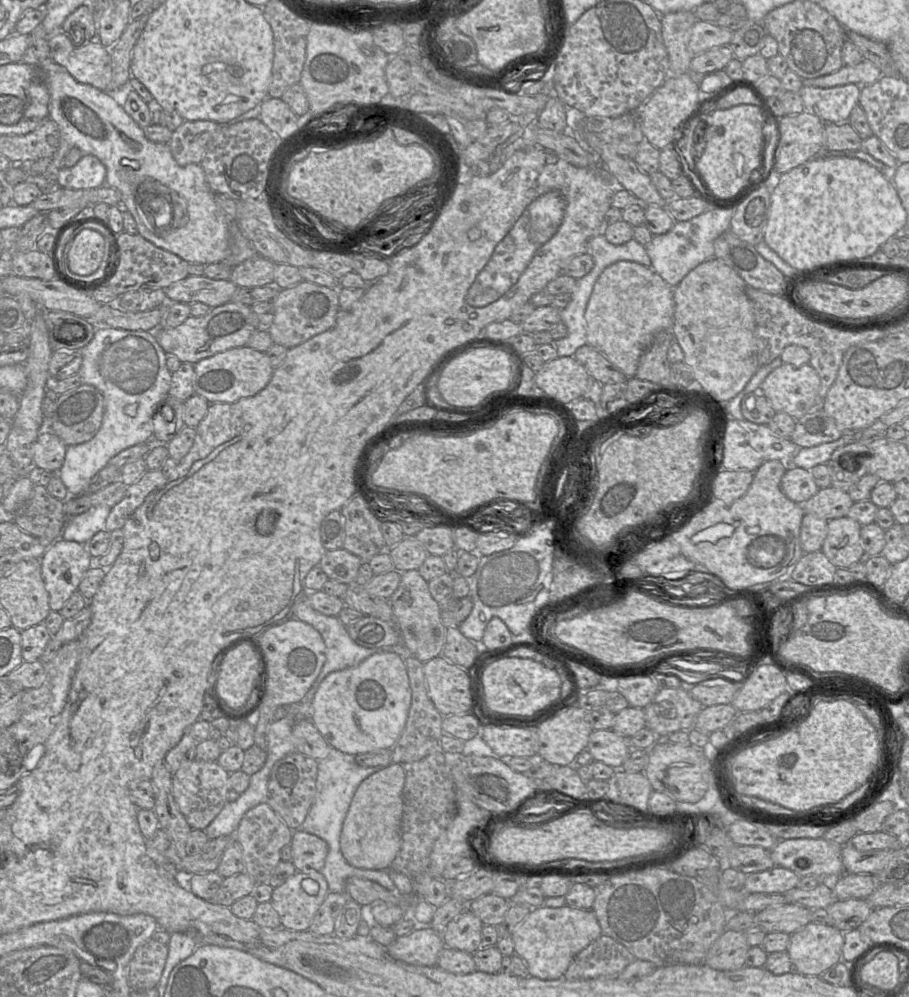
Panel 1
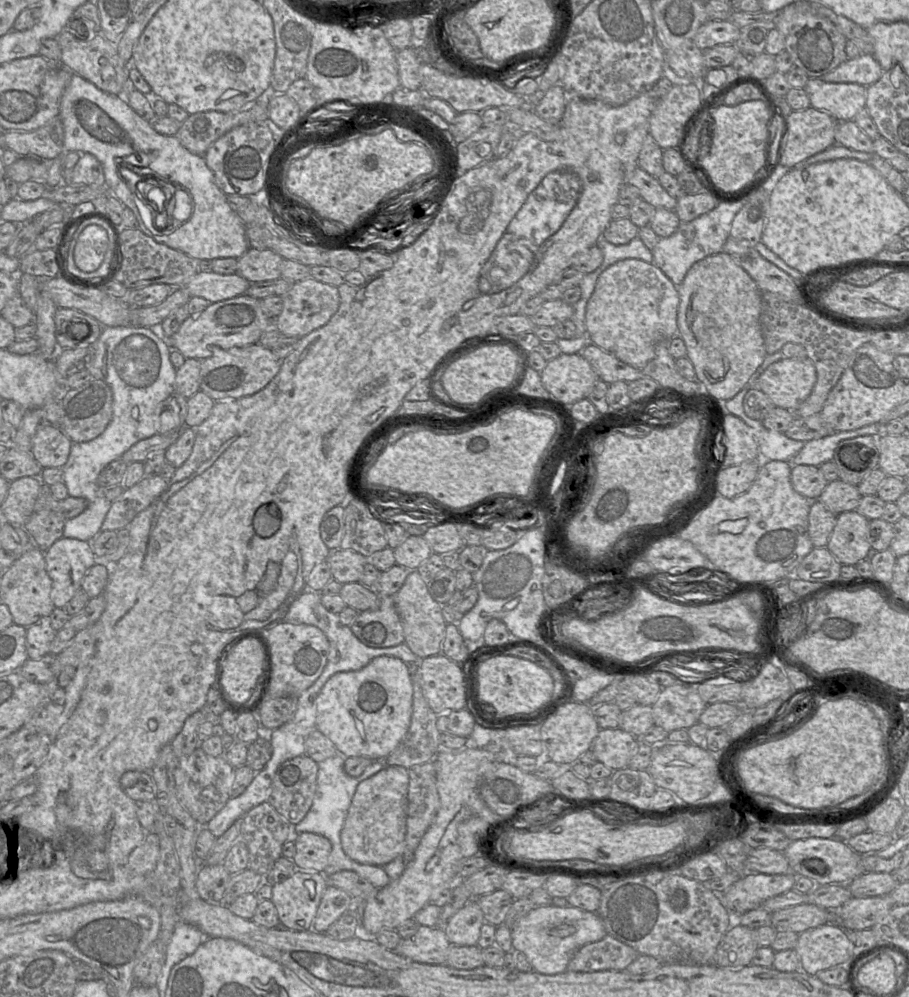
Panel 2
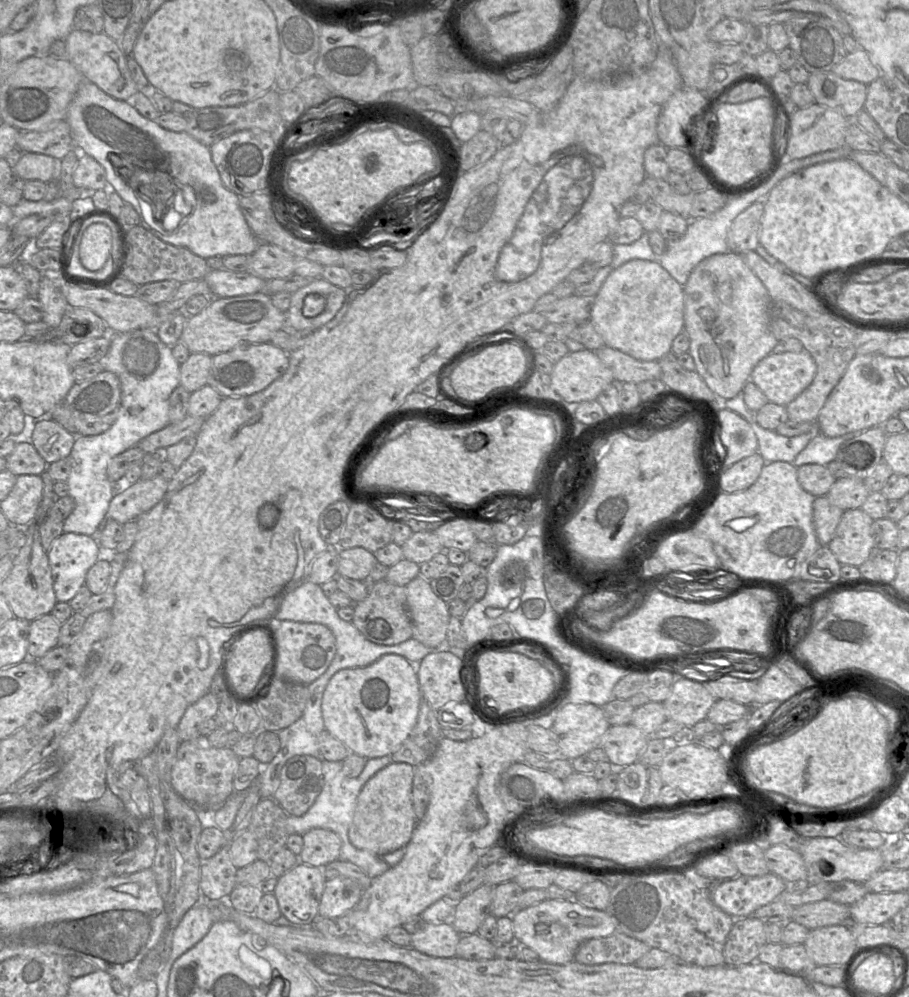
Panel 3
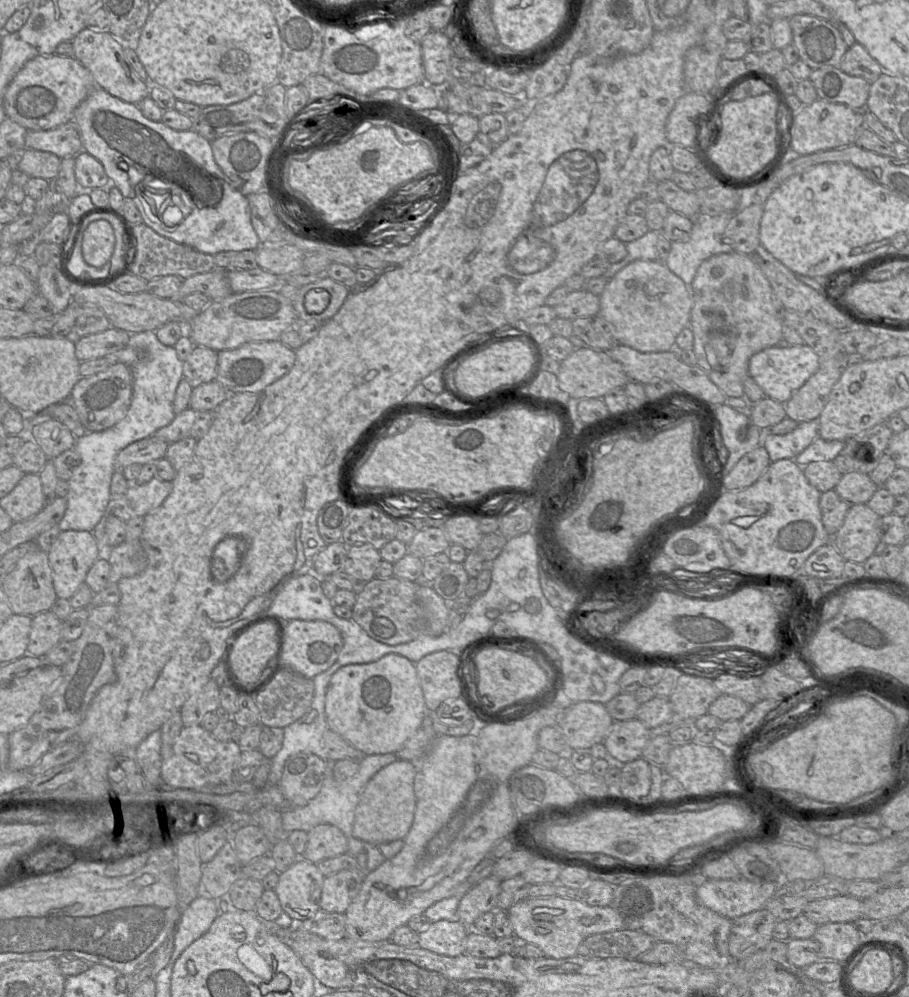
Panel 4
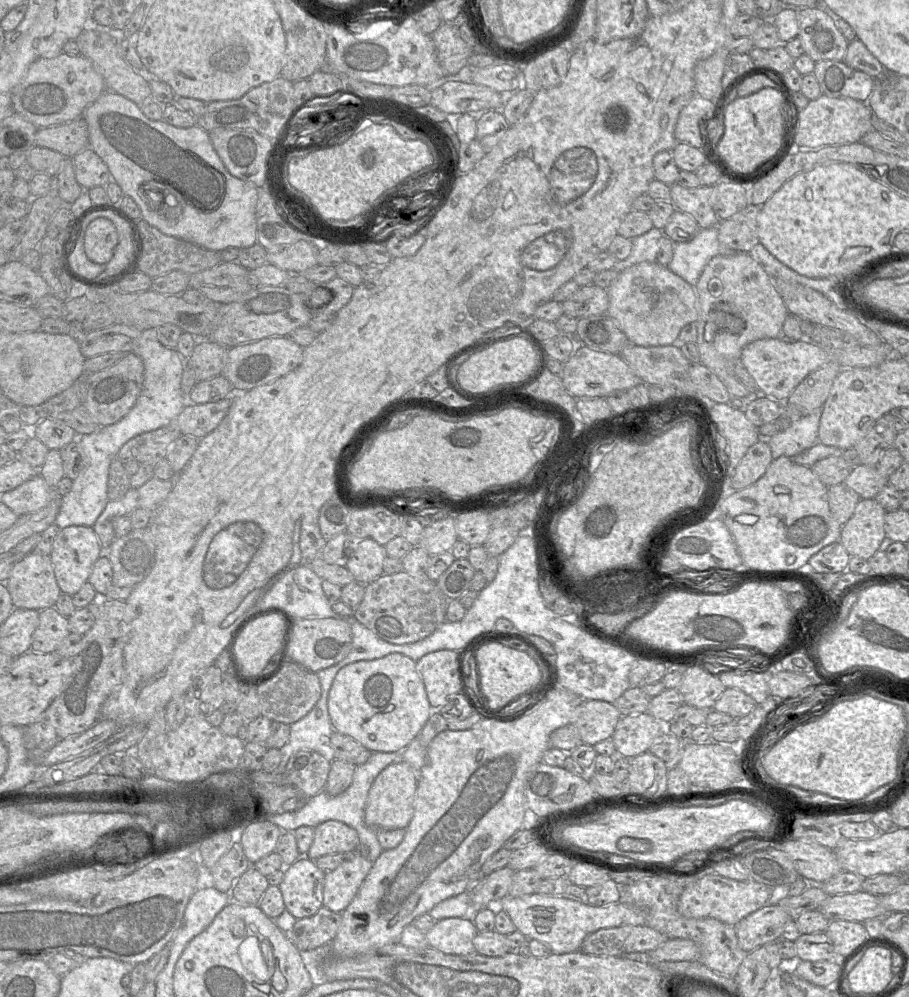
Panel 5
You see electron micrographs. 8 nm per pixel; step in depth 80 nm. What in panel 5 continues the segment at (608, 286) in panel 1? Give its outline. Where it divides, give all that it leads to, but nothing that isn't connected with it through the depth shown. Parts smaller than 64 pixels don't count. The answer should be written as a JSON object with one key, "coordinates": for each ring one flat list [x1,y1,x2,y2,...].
{"coordinates":[[657,261,642,262,625,269,607,291,607,314,634,345,654,347,677,344,681,329,699,318,694,287]]}

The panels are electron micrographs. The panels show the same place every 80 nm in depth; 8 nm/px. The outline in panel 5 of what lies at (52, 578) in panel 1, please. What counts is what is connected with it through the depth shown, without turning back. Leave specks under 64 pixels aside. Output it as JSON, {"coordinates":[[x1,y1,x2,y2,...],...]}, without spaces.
{"coordinates":[[68,526,60,529,50,558,61,592,75,595,88,582,94,564,103,552,92,527]]}

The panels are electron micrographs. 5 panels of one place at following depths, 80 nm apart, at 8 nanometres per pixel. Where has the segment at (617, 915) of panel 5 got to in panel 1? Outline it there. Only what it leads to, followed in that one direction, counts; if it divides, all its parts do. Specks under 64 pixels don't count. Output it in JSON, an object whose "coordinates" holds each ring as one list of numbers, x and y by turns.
{"coordinates":[[567,905,532,908,512,932,514,954,523,959,530,976,542,980,563,978,574,957,601,935,601,927,591,909,583,910]]}

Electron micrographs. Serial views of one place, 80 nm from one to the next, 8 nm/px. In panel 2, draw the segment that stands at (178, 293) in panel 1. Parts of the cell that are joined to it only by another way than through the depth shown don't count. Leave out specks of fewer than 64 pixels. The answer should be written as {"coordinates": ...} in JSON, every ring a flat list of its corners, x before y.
{"coordinates":[[213,271,199,272,183,286,190,297,201,297,210,303,241,296,250,282,238,274,218,274]]}

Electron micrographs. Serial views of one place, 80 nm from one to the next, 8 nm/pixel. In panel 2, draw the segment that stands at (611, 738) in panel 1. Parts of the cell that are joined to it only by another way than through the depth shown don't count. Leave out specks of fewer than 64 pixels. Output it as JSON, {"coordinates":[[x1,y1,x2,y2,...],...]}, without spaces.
{"coordinates":[[619,727,600,729,591,746,597,760,613,771,627,768,638,748,637,738]]}

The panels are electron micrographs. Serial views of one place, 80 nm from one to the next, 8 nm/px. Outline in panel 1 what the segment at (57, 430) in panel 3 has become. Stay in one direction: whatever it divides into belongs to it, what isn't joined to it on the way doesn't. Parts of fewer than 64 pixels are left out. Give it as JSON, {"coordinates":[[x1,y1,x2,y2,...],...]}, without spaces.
{"coordinates":[[43,430,34,443,34,465,40,469,58,472,66,455,67,445,49,430]]}

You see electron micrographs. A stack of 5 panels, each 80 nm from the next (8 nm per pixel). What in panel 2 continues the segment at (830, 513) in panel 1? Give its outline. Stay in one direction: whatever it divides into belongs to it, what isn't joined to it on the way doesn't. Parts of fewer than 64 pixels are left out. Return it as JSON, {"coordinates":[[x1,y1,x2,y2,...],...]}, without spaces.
{"coordinates":[[837,479,827,484,818,500,828,510,838,515,843,512,855,511,862,497,857,486]]}

